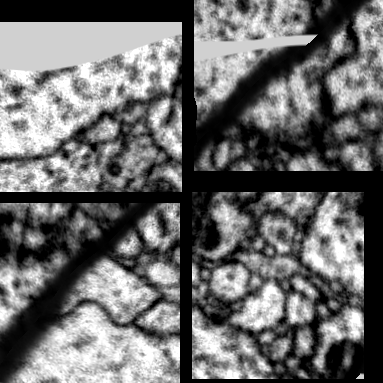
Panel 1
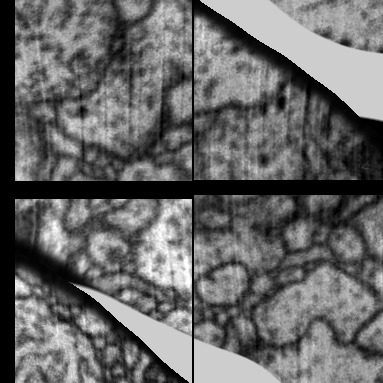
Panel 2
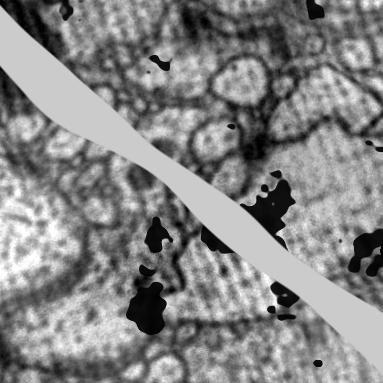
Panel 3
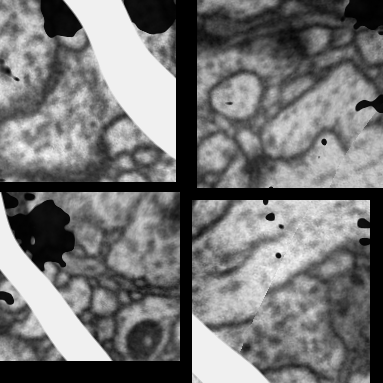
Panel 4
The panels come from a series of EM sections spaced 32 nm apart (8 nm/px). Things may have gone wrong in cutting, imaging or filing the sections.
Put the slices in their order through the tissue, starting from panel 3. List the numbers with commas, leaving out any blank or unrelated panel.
3, 4, 1, 2

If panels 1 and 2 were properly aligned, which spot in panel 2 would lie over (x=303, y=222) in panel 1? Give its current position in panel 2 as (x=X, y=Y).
(x=138, y=243)

